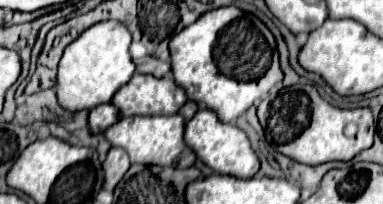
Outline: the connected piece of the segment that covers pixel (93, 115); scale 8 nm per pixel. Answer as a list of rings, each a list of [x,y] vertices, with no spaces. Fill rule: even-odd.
[[[112,102],[100,104],[100,108],[92,108],[90,110],[90,130],[94,134],[106,132],[118,120],[120,120],[120,112],[118,112],[118,108]]]

